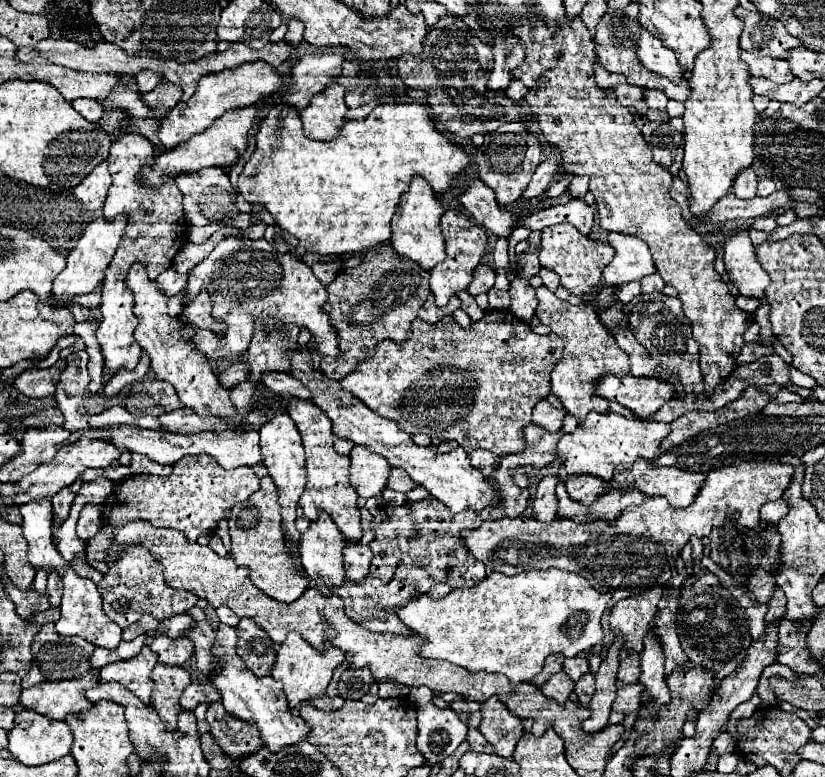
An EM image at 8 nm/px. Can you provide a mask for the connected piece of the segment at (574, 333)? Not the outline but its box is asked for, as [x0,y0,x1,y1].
[536,285,630,423]

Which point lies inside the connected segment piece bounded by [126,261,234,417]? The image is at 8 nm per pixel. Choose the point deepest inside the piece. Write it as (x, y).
(167, 343)

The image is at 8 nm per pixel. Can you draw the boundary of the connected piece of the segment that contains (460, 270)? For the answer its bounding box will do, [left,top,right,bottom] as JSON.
[430,209,488,307]

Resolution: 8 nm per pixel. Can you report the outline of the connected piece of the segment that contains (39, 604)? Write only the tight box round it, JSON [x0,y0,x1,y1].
[6,581,50,617]

